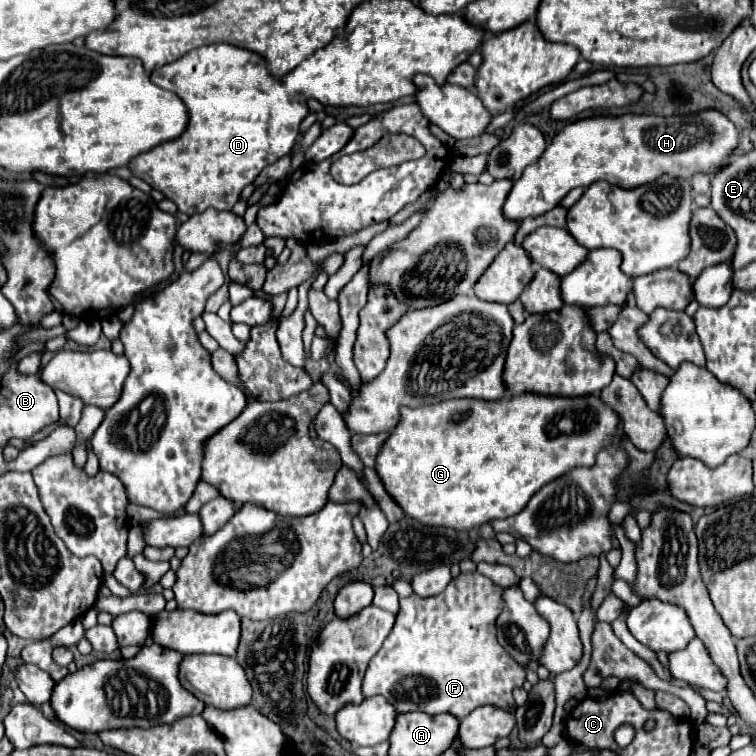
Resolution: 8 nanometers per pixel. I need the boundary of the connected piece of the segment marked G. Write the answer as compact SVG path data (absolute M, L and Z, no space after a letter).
M516 395L502 397L494 403L450 399L416 409L402 407L398 425L390 431L376 457L376 473L406 517L430 527L470 531L494 519L516 515L540 487L550 483L550 479L574 469L580 463L582 453L600 455L610 447L614 431L620 425L618 417L612 413L614 411L610 411L610 407L606 409L596 395L582 399Z

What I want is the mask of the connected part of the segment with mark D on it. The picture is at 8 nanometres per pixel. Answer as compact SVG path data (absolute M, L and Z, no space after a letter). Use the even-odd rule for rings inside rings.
M226 43L198 47L198 51L190 51L182 59L152 71L150 79L154 85L172 91L182 99L188 109L188 125L176 139L164 141L158 147L136 155L128 167L134 177L140 177L166 199L172 199L178 205L178 211L186 215L202 213L208 207L230 211L238 201L240 191L250 185L264 167L290 153L298 137L298 127L308 115L308 107L302 95L290 95L282 83L266 71L262 57L254 55L252 51L242 51L240 47L230 47Z

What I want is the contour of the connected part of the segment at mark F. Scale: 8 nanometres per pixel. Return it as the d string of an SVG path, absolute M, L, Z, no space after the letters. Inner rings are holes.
M462 573L458 579L452 579L446 591L442 591L440 595L428 599L410 595L406 599L400 599L400 611L396 615L394 629L386 637L386 643L382 645L378 655L370 661L370 667L366 669L362 695L366 699L382 695L396 707L398 713L450 713L458 719L464 719L466 715L470 715L470 711L482 705L514 709L512 689L522 687L526 675L524 669L506 653L506 649L502 645L496 645L494 621L502 611L500 591L502 587L498 587L480 573Z

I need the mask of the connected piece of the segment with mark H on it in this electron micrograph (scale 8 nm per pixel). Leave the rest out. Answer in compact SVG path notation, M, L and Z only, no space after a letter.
M702 111L702 115L686 115L686 117L682 117L682 119L678 119L678 117L674 117L674 119L658 119L656 115L632 115L632 113L622 115L622 117L588 117L588 119L578 119L578 121L568 123L568 125L552 139L552 143L550 143L548 149L542 153L542 157L540 157L536 163L528 165L528 167L524 169L522 177L520 177L518 181L514 181L514 185L512 185L512 189L510 189L508 197L506 197L506 203L504 203L504 207L502 207L502 215L504 215L506 219L510 219L510 221L522 221L522 219L526 219L526 217L538 217L538 215L542 215L542 213L554 209L556 205L560 205L560 201L568 195L570 189L574 189L574 187L588 187L590 183L600 181L600 179L604 179L604 181L608 181L608 183L618 183L618 187L638 187L638 185L642 185L642 183L654 181L654 179L660 177L662 173L670 173L670 175L674 175L674 177L692 177L692 173L710 173L710 175L714 175L714 171L720 169L722 163L726 163L726 161L730 159L730 153L732 153L732 149L734 149L736 145L738 145L738 131L736 131L734 123L730 123L730 119L718 115L718 111Z

